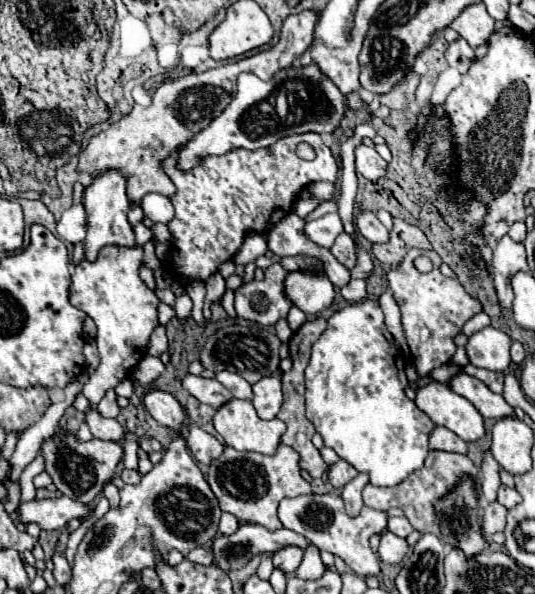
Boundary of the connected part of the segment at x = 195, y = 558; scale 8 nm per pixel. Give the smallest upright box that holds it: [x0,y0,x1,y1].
[187,548,213,566]

